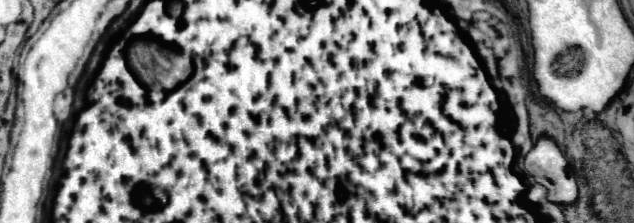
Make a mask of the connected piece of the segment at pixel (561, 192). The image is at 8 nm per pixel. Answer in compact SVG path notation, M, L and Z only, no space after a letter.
M542 134L524 158L526 172L548 190L548 200L558 206L572 206L578 200L578 182L560 146Z

